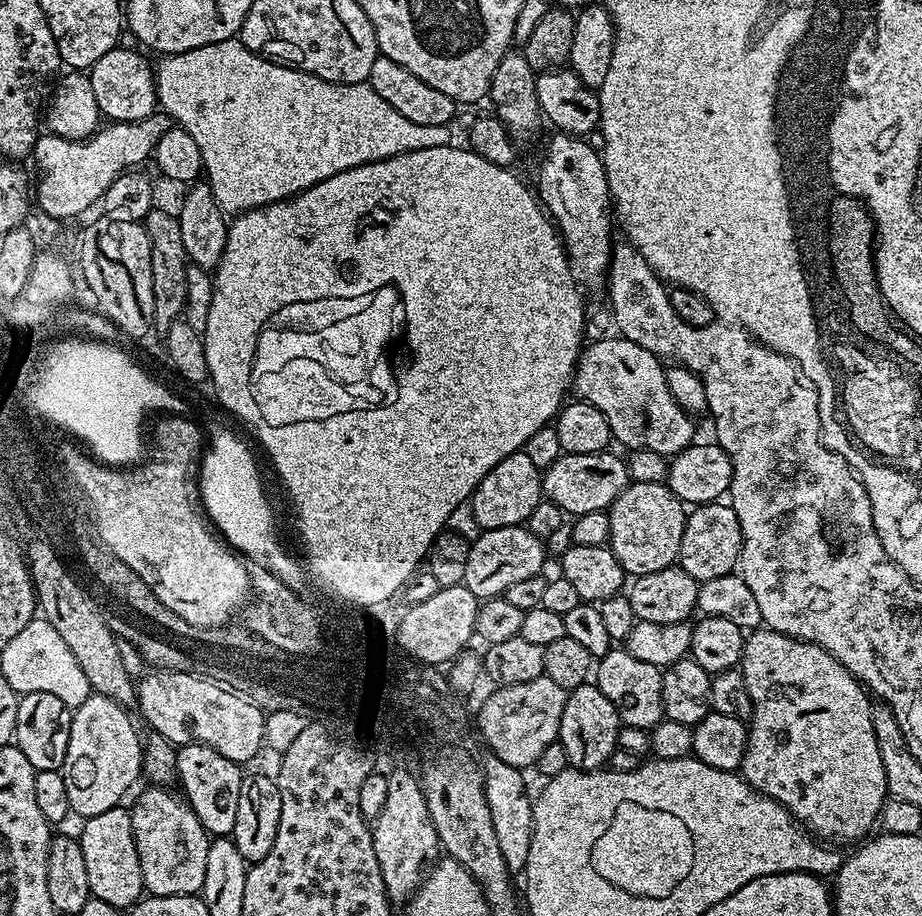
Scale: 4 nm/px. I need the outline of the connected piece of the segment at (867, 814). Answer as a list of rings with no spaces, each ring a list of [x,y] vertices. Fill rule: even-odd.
[[[767,626],[747,633],[738,667],[752,699],[748,742],[739,767],[744,781],[754,791],[787,808],[821,841],[863,841],[873,831],[871,828],[884,808],[884,800],[889,799],[886,770],[874,734],[874,704],[864,685],[818,645],[795,640]]]

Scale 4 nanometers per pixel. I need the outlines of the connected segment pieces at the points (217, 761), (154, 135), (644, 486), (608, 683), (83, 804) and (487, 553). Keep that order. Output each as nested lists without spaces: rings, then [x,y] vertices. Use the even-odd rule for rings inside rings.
[[[182,744],[176,748],[176,775],[182,795],[194,810],[198,822],[208,831],[209,837],[231,837],[234,818],[238,818],[238,794],[242,790],[241,765],[218,754],[205,744]]]
[[[157,110],[149,115],[145,119],[135,120],[134,122],[130,123],[122,123],[120,121],[113,121],[108,125],[105,125],[100,129],[96,130],[94,134],[89,136],[89,138],[84,140],[72,140],[72,139],[65,139],[64,137],[58,137],[55,134],[51,134],[49,132],[43,133],[39,135],[36,139],[35,146],[32,151],[32,159],[34,158],[34,164],[36,166],[36,180],[34,176],[34,198],[38,200],[37,207],[39,211],[44,212],[54,218],[59,220],[66,220],[66,218],[72,218],[84,211],[86,211],[95,201],[101,201],[103,199],[103,195],[106,189],[109,188],[110,182],[114,180],[116,176],[118,176],[123,171],[127,171],[133,169],[134,167],[143,165],[142,163],[145,159],[148,160],[154,153],[154,148],[160,137],[164,135],[168,130],[170,130],[174,126],[174,121],[172,116],[169,115],[167,112],[163,110]]]
[[[632,482],[612,507],[607,509],[610,534],[607,547],[618,558],[629,577],[654,574],[677,563],[682,546],[682,530],[686,519],[686,505],[668,489],[667,483]]]
[[[620,646],[613,647],[599,657],[594,668],[594,683],[602,690],[602,694],[606,694],[606,698],[610,698],[610,702],[614,702],[614,710],[618,710],[623,726],[638,726],[651,730],[665,719],[662,680],[661,669],[650,666],[650,662],[641,662],[639,658],[634,658],[634,654]]]
[[[91,693],[84,704],[73,709],[69,740],[60,771],[66,782],[71,813],[88,819],[117,807],[143,771],[143,739],[123,705],[104,695]]]
[[[515,524],[505,528],[490,528],[481,531],[480,536],[471,541],[463,585],[477,598],[503,597],[514,582],[531,582],[543,570],[544,560],[545,541],[530,534],[527,526]]]

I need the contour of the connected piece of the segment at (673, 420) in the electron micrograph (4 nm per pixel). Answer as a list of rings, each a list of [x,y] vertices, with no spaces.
[[[616,334],[609,340],[596,340],[590,344],[576,361],[571,391],[577,392],[583,403],[606,414],[606,422],[610,422],[617,445],[625,444],[628,450],[654,450],[671,458],[697,439],[696,424],[692,421],[695,419],[674,402],[670,386],[666,386],[665,365],[660,357]]]

